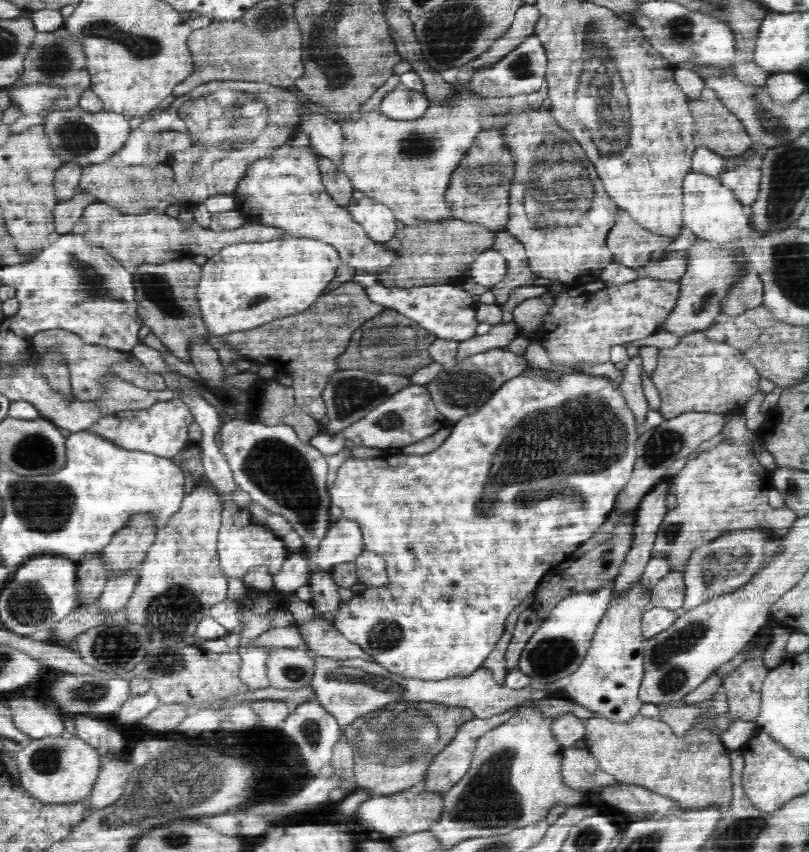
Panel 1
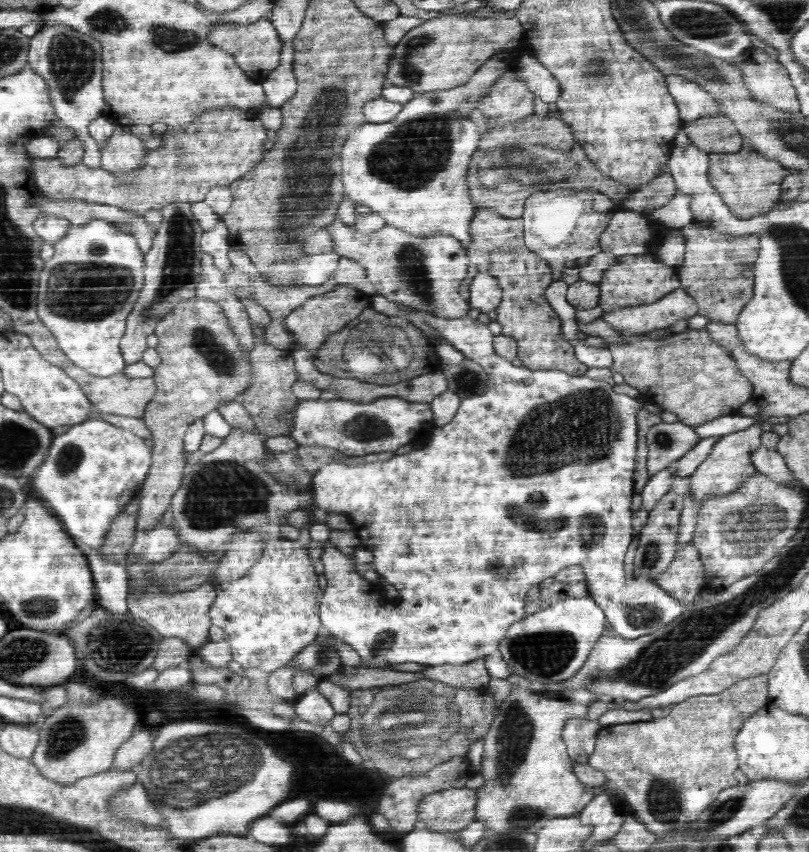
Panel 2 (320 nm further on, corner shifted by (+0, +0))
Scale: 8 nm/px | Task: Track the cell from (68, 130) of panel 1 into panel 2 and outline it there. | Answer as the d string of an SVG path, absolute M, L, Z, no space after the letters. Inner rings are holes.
M115 126L111 138L100 148L101 167L112 174L142 166L145 144L123 126Z

